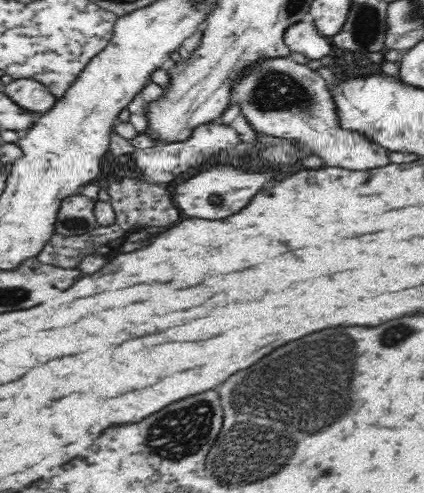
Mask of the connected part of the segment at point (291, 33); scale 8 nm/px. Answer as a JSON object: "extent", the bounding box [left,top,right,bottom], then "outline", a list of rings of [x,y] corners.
{"extent":[284,21,332,59],"outline":[[[300,21],[284,31],[284,42],[294,51],[304,55],[306,59],[322,59],[330,55],[332,45],[316,29],[314,24]]]}

